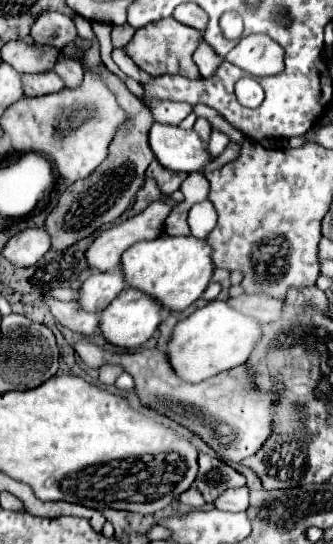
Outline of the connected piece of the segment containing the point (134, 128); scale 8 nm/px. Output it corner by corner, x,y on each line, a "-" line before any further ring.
100,70
100,74
104,76
110,90
116,94
118,104
126,110
128,122
120,128
120,132
112,140
110,154
102,162
102,166
96,168
96,172
92,172
88,180
78,180
72,186
68,186
68,190
60,196
58,206
46,218
44,226
52,236
52,250
64,250
76,244
78,240
90,236
92,232
96,232
100,226
120,218
132,206
138,190
144,186
144,180
146,180
144,172
148,164
154,160
152,148
148,144
148,130
154,122
150,110
120,82
118,76
114,76
108,70

